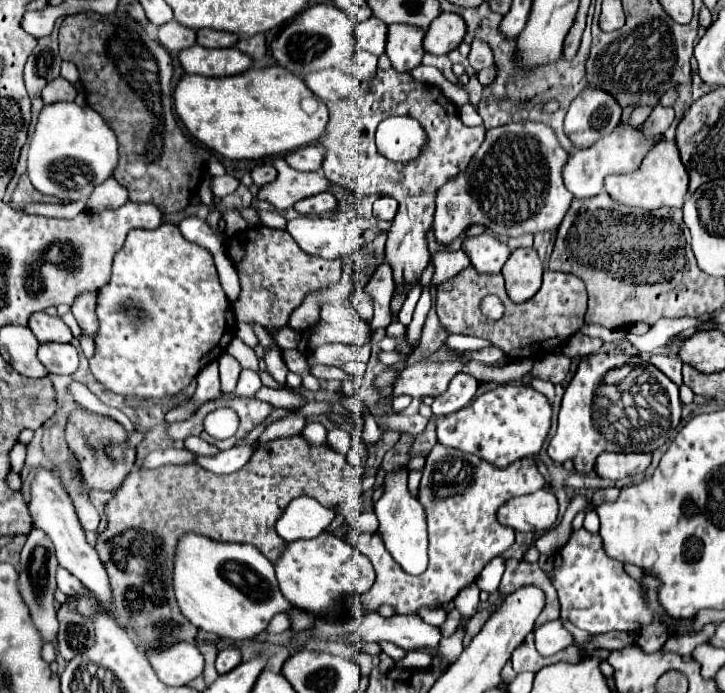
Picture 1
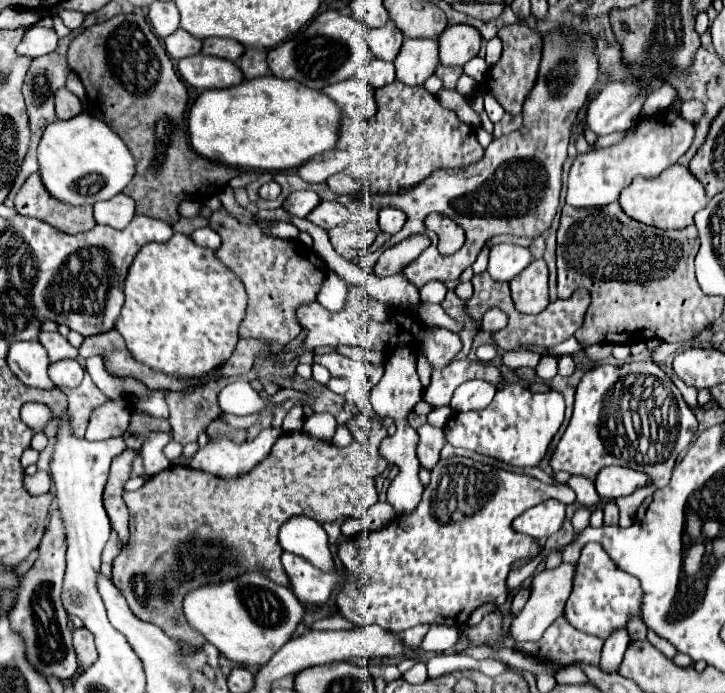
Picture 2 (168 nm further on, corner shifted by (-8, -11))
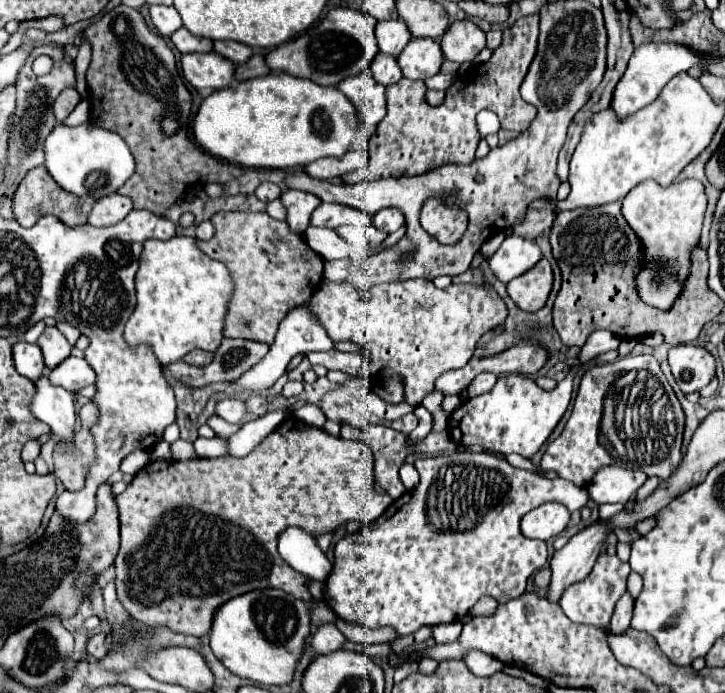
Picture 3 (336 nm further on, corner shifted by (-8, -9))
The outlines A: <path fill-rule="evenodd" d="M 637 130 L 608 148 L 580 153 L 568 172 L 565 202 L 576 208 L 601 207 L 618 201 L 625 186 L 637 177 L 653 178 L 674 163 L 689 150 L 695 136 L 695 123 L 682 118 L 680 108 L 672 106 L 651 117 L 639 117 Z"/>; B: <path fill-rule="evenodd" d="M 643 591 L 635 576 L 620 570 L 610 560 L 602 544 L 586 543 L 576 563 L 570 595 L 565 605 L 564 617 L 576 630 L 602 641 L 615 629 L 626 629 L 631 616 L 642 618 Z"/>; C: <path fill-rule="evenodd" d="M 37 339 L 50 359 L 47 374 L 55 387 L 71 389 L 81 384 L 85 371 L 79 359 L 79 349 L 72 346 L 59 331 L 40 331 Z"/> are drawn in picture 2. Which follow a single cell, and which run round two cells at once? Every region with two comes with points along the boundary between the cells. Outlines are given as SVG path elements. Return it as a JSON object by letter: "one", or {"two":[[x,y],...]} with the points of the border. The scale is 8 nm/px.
{"A":"one","B":"one","C":{"two":[[78,359],[65,358],[51,363]]}}

